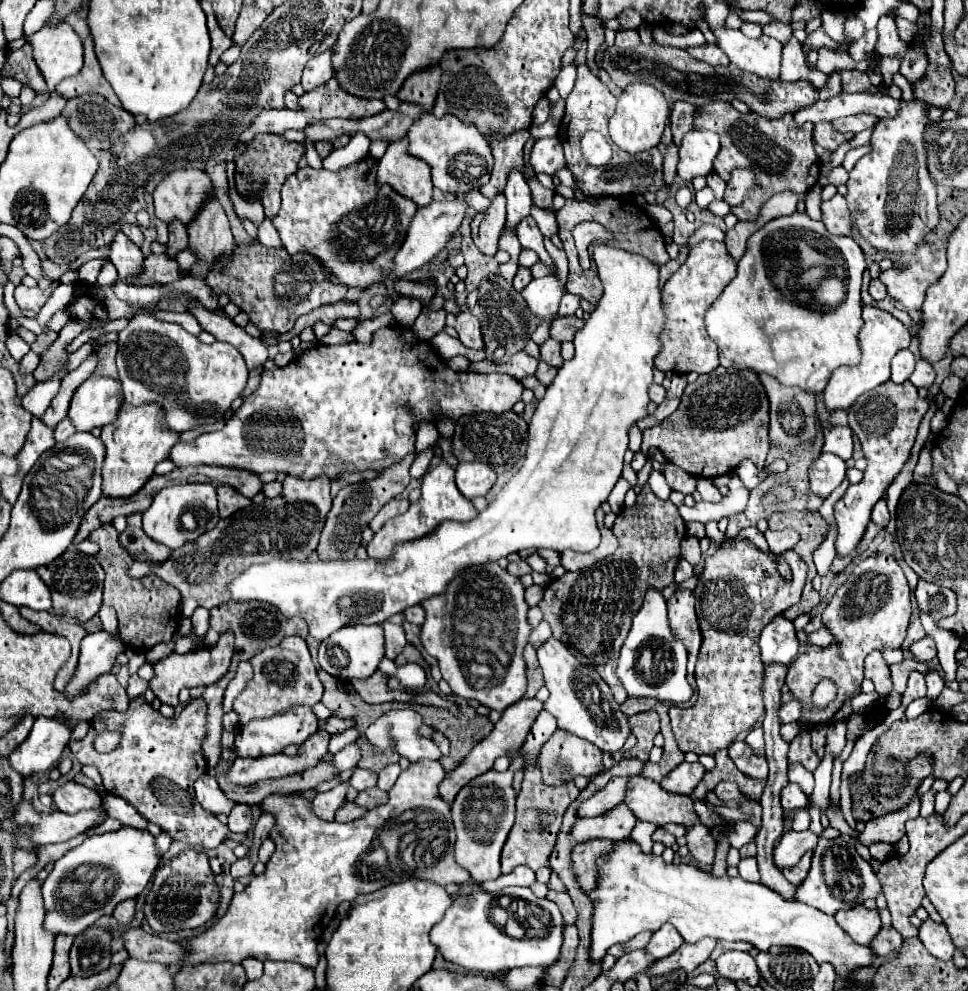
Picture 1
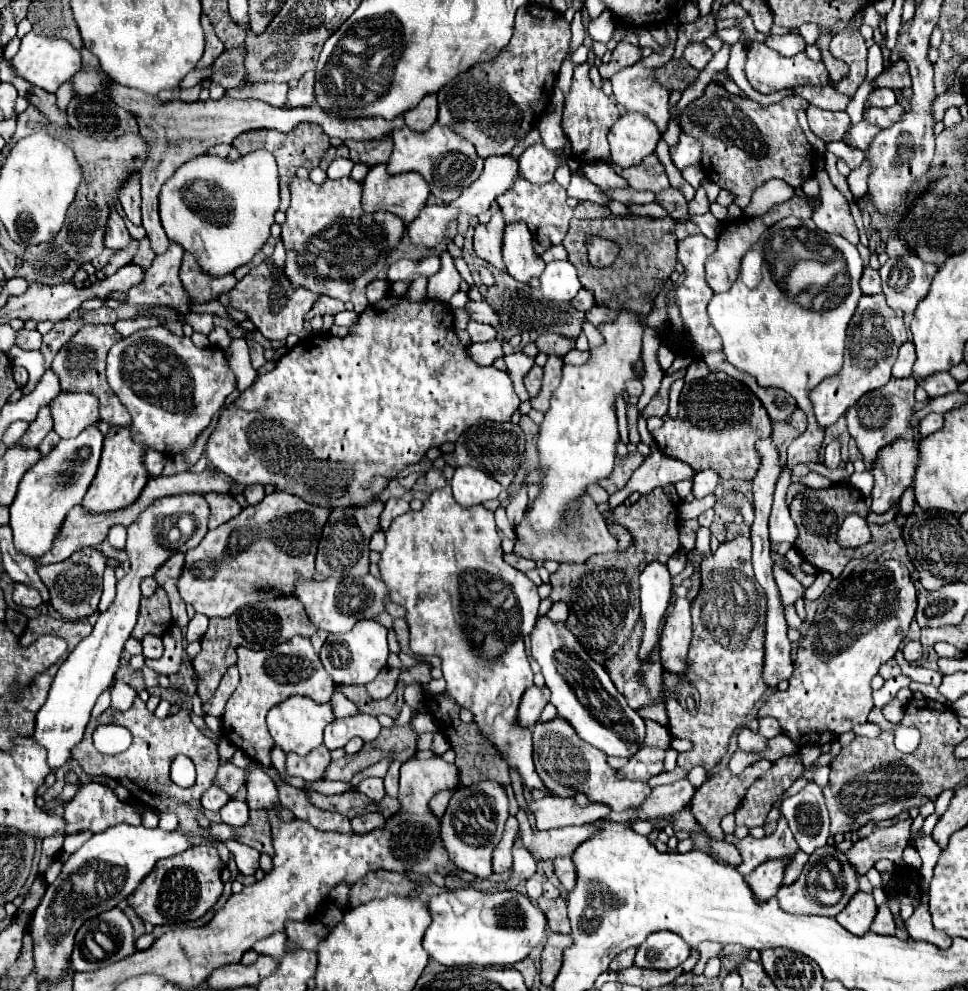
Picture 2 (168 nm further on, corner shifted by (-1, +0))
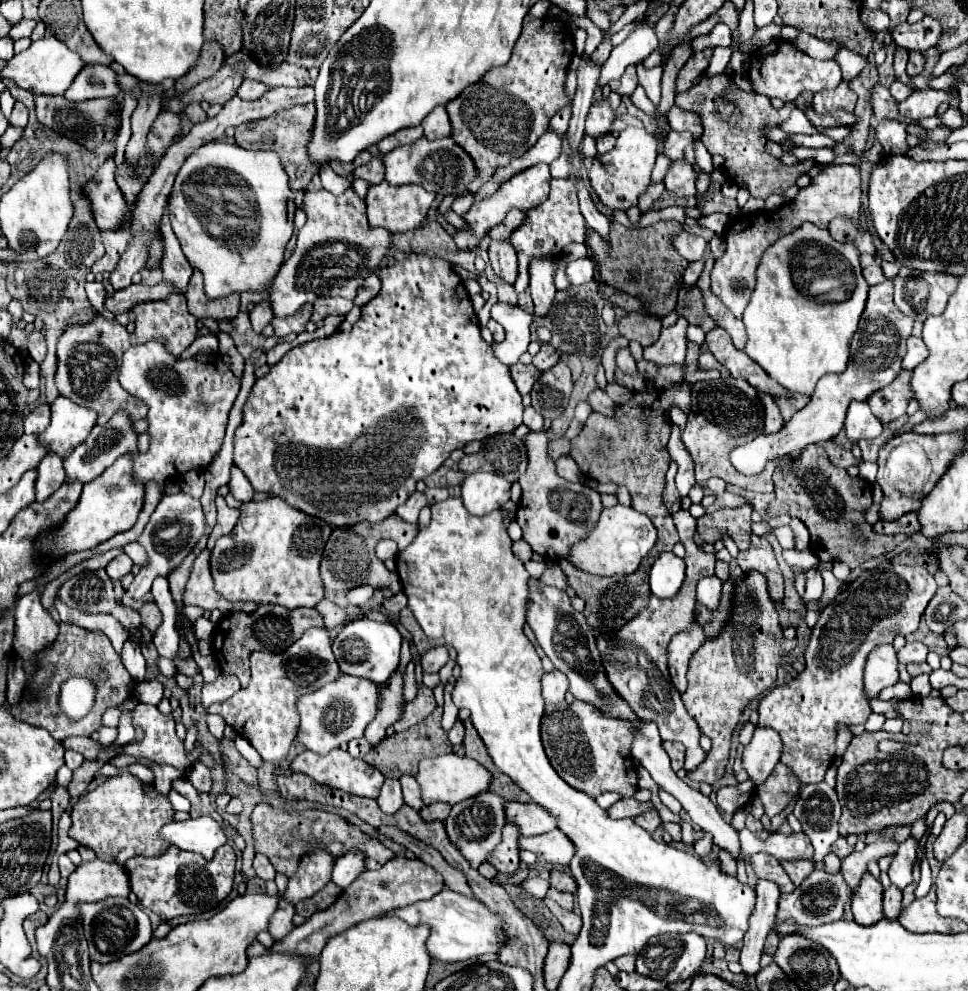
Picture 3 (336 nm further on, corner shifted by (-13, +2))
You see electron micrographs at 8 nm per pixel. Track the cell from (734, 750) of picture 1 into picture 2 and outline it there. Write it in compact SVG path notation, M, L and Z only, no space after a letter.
M742 729L738 735L738 747L746 753L762 753L768 747L768 741L770 739L762 737L750 729Z

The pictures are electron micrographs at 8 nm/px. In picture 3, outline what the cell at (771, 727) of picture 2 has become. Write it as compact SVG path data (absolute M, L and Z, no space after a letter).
M760 727L754 731L752 741L742 751L742 767L754 787L762 785L774 771L782 755L782 739L774 729Z

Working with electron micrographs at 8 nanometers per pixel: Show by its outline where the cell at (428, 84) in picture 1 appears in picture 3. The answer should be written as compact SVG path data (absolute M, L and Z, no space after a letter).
M436 107L432 113L426 115L426 119L422 121L424 127L424 137L426 139L444 139L450 135L450 121L448 121L448 113L444 107Z

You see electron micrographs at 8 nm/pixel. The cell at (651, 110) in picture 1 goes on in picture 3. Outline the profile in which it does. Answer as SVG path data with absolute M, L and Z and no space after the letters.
M626 127L618 135L614 149L604 155L598 155L592 161L592 167L588 171L592 195L610 211L628 211L630 207L638 205L638 197L646 193L656 157L658 157L658 141L654 139L654 135L650 135L646 129Z

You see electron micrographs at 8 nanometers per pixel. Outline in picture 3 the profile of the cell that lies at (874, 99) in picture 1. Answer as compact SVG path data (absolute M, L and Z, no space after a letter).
M894 81L892 85L890 85L890 93L894 95L894 99L898 99L898 101L904 101L910 93L912 93L912 89L906 85L906 83L902 83L902 81Z

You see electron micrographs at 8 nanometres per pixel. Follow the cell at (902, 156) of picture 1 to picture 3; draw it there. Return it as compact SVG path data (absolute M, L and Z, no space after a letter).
M924 17L920 23L898 23L894 27L890 27L892 39L896 45L904 47L904 49L918 49L924 51L928 47L934 47L934 43L938 41L940 35L940 27L938 27L938 19L934 17Z

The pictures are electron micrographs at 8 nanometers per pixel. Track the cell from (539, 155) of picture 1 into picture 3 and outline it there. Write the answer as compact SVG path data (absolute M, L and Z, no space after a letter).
M532 165L528 167L526 171L514 175L514 179L508 179L506 183L502 183L502 187L498 187L498 191L486 199L480 199L476 201L468 213L462 215L466 227L464 229L456 229L454 233L454 243L458 245L458 249L466 251L466 249L476 249L476 245L490 233L492 227L496 225L502 225L506 213L510 209L520 209L520 211L528 211L528 209L534 209L538 207L540 203L544 203L548 199L548 191L550 191L550 169L548 165Z

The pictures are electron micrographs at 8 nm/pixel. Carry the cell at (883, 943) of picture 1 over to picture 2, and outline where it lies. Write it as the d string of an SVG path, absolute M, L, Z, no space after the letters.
M882 905L878 909L878 915L872 923L872 931L878 935L896 935L896 923L894 923L894 917L892 917L888 905Z

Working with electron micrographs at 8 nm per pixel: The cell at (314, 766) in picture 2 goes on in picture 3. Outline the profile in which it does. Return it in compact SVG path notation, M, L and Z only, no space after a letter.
M334 749L328 755L316 755L312 751L304 751L298 757L294 757L294 771L306 773L316 783L342 789L352 795L362 795L362 797L376 797L384 783L384 775L376 767L368 765L364 759L352 757L348 751L342 751L342 749Z

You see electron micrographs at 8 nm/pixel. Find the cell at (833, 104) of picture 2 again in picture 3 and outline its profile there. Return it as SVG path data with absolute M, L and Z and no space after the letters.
M876 85L872 89L872 109L874 109L874 119L878 123L884 121L884 119L892 119L892 121L900 121L900 123L906 123L906 125L918 125L918 121L902 117L898 113L898 101L882 85Z

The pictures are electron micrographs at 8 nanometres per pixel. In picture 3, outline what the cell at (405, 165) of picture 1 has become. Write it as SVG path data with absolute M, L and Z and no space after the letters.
M386 181L380 185L368 187L366 193L366 211L368 211L368 223L370 227L382 227L386 231L394 233L406 233L416 227L426 219L426 213L434 201L434 193L424 191L418 185L402 185L402 187L390 187Z

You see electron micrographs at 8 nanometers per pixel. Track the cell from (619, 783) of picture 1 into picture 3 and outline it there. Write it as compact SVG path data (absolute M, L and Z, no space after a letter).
M504 803L506 821L516 825L522 837L542 835L556 829L554 819L546 815L536 803Z

